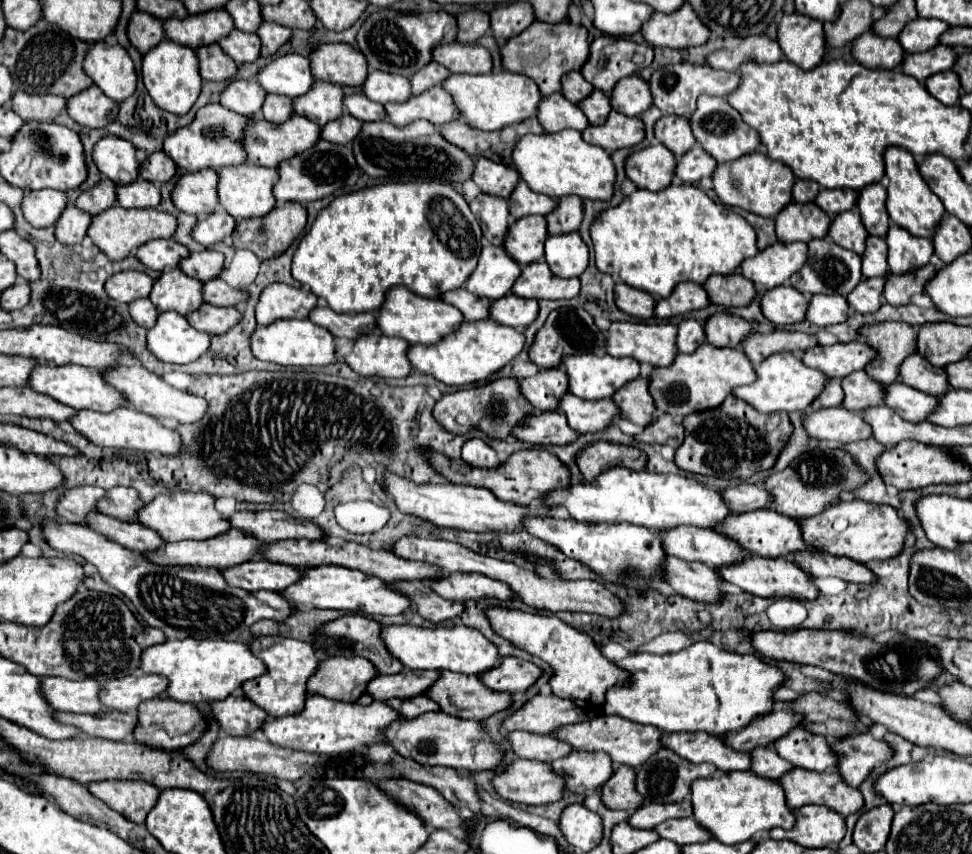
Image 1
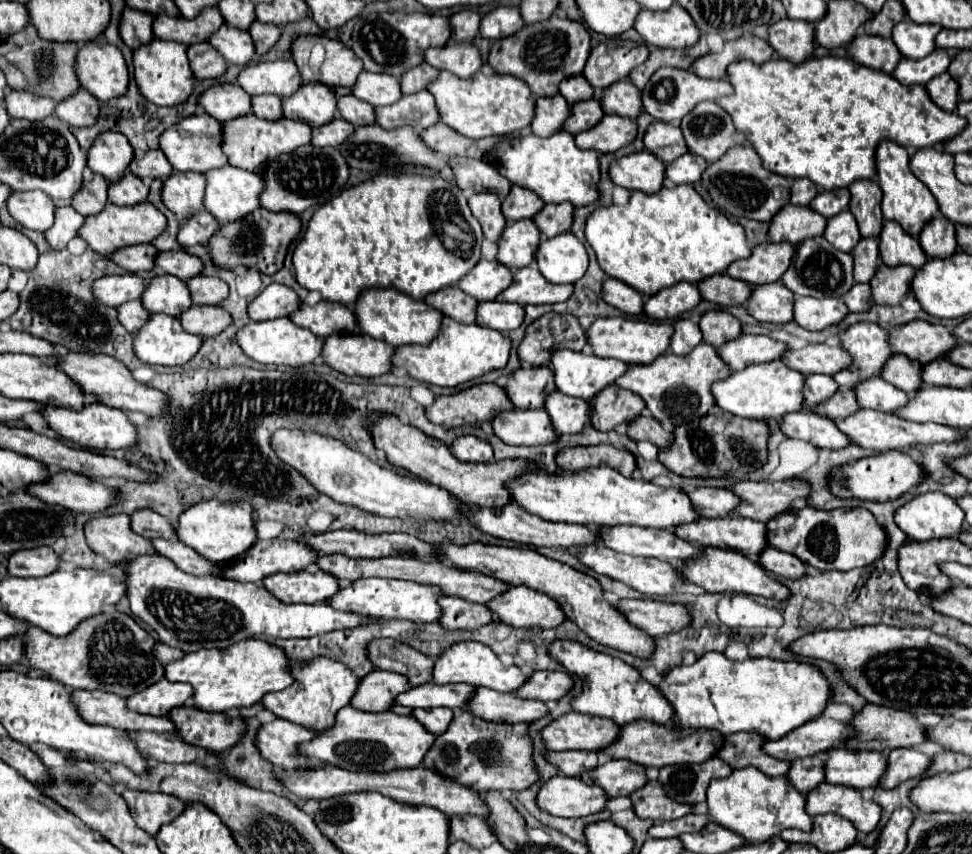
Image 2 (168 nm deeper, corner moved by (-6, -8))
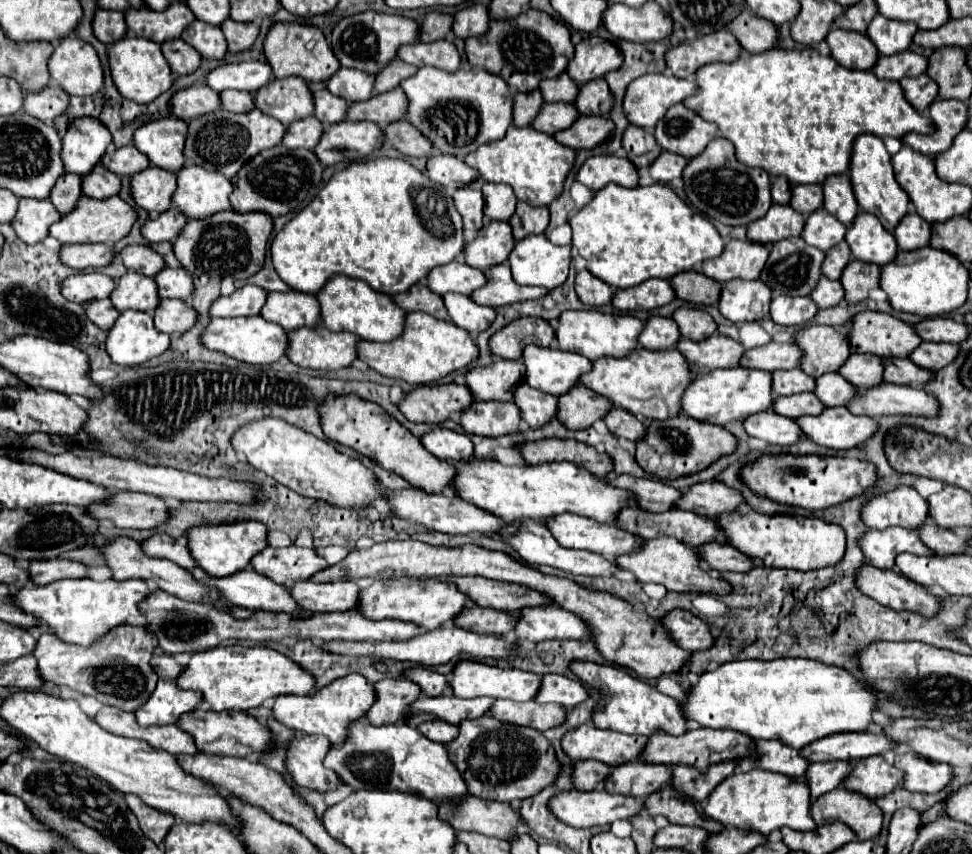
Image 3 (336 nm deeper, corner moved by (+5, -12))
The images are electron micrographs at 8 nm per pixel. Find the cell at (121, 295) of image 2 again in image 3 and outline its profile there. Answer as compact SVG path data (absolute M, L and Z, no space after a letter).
M79 272L69 278L63 278L63 284L61 284L63 296L77 304L87 304L91 300L109 298L113 288L115 288L113 278L97 274L97 272L87 272L87 274Z

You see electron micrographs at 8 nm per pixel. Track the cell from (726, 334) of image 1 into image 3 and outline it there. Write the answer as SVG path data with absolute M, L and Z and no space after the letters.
M683 306L683 308L677 308L677 312L673 312L671 318L679 324L681 338L705 340L705 338L709 338L717 330L715 320L705 310Z

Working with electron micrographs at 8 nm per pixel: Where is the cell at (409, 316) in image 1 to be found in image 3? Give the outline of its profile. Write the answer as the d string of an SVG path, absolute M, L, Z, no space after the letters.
M331 276L331 280L323 286L323 292L317 292L315 298L323 308L323 326L331 332L351 332L371 342L389 342L403 332L405 310L395 306L387 294L375 292L361 280L349 276Z

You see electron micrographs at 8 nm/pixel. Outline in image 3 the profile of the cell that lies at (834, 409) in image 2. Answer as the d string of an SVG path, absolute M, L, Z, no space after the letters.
M803 392L803 394L795 394L795 396L777 396L775 404L773 404L773 412L787 416L787 418L799 418L805 414L819 414L825 406L811 394L811 392Z

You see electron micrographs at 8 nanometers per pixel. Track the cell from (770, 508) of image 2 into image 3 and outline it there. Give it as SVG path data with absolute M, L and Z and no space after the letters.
M721 482L693 484L689 490L683 492L683 500L679 500L681 510L691 510L707 518L715 518L723 512L733 512L741 504L743 496Z

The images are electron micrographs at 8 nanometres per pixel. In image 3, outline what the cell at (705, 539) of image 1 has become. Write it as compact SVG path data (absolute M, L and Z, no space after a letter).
M557 516L545 526L565 548L597 552L607 560L613 560L619 554L629 554L641 546L633 534L613 524L599 524L583 516Z

